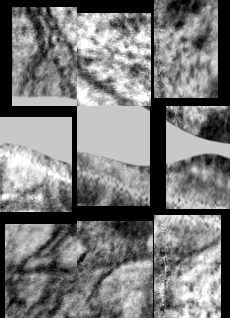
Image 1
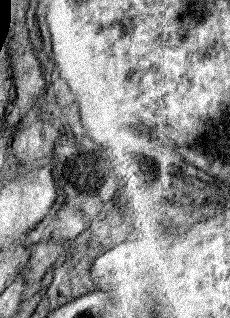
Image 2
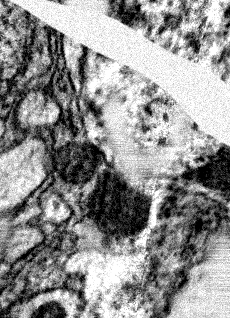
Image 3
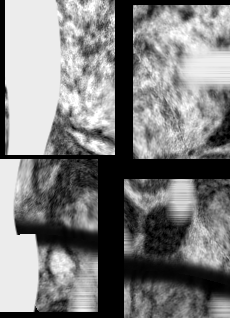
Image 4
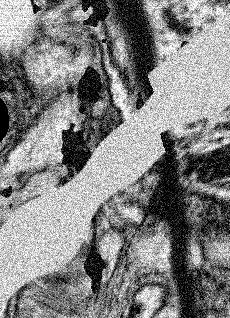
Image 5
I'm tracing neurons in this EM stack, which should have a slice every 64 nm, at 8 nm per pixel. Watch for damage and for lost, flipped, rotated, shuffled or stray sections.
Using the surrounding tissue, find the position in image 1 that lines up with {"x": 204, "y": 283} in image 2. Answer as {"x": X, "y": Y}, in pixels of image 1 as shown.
{"x": 213, "y": 313}

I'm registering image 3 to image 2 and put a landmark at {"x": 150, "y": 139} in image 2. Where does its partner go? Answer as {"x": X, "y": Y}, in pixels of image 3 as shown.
{"x": 148, "y": 176}

